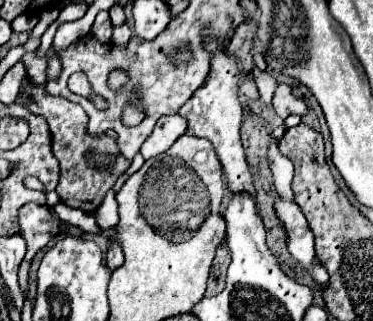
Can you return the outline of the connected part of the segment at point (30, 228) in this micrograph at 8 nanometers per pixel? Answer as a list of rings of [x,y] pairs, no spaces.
[[[27,203],[19,209],[19,229],[27,241],[26,254],[19,268],[19,285],[25,299],[29,295],[28,273],[33,257],[49,243],[49,239],[55,235],[55,229],[59,229],[59,223],[59,217],[47,205]]]

